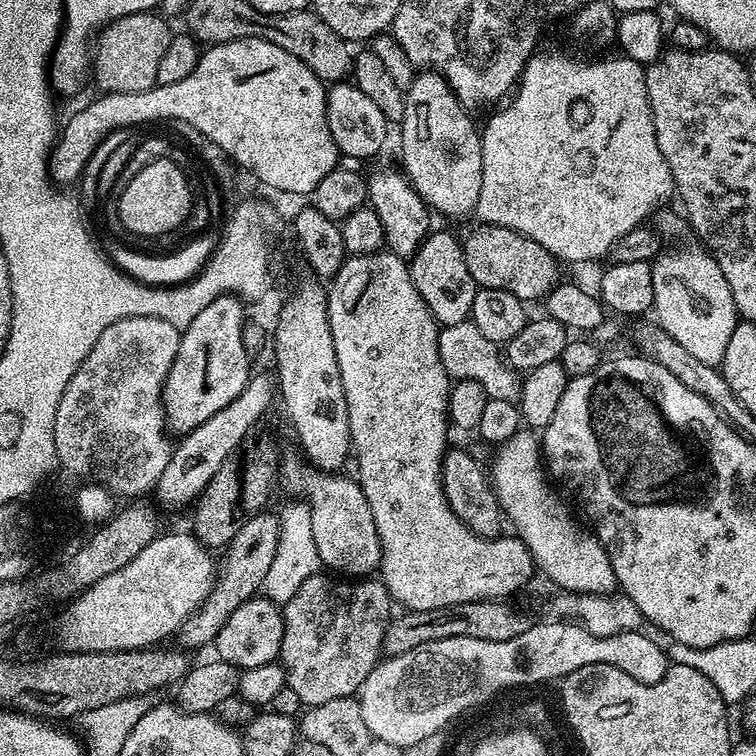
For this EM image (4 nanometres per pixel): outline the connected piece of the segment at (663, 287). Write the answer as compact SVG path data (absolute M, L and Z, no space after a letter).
M703 247L676 248L673 252L665 251L651 261L652 281L654 282L654 302L651 311L656 312L655 323L659 324L670 338L674 338L694 358L707 364L719 365L726 354L726 342L730 342L730 334L734 334L734 326L738 322L738 313L734 306L734 298L730 294L730 286L726 282L726 274L722 274L722 266L712 257L712 253Z

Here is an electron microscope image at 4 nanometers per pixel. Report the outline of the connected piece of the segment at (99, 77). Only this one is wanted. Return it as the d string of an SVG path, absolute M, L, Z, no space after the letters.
M155 11L130 14L99 29L94 40L94 84L96 80L101 93L137 92L156 85L158 66L174 35L173 29L168 29L169 21L156 15Z

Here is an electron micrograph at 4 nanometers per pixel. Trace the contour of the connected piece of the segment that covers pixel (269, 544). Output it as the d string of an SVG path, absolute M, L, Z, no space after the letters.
M265 510L248 519L246 526L242 526L238 534L234 534L234 538L223 553L224 561L222 559L219 561L216 583L212 585L206 602L202 602L202 606L193 616L186 618L186 622L179 630L178 644L181 649L204 648L207 644L209 647L215 641L218 630L226 626L226 618L230 618L230 614L234 614L234 610L238 610L242 602L252 599L260 592L262 582L278 550L280 521L281 517L277 513L275 516L272 510Z

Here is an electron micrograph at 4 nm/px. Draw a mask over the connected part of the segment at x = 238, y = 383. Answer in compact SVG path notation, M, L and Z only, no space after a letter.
M238 296L214 298L214 302L210 302L210 306L200 311L198 318L194 318L194 322L190 322L190 326L181 331L178 354L174 356L174 362L170 366L170 374L164 379L162 397L164 418L173 433L176 431L176 434L183 434L202 426L202 422L206 422L206 418L213 414L218 414L222 406L230 406L230 402L234 402L234 398L238 398L238 394L242 394L242 390L248 385L250 357L243 344L243 326L246 321L244 308L245 301Z

